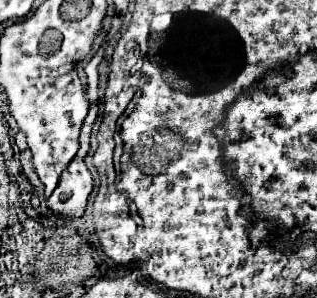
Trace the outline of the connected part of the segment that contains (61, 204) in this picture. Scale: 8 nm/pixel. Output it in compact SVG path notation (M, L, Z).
M93 69L93 75L89 73L89 91L87 97L91 101L91 109L89 115L85 117L83 129L81 129L81 147L75 155L75 159L69 163L69 167L63 171L61 181L57 185L57 189L53 191L53 195L47 199L47 207L55 213L55 215L65 215L69 219L77 219L83 215L85 207L87 207L87 197L93 189L93 177L85 167L85 155L89 151L89 135L91 135L91 125L97 117L99 111L99 93L97 93L97 83L99 83L99 75Z

